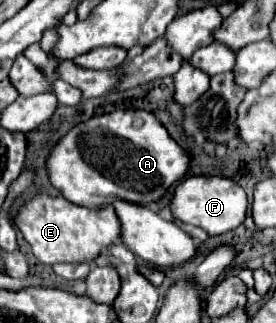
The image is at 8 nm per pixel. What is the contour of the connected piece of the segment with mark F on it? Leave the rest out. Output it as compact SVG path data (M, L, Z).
M188 176L174 186L174 194L170 200L170 212L178 222L198 226L208 232L208 236L218 236L238 228L246 218L246 192L232 180L224 176Z

